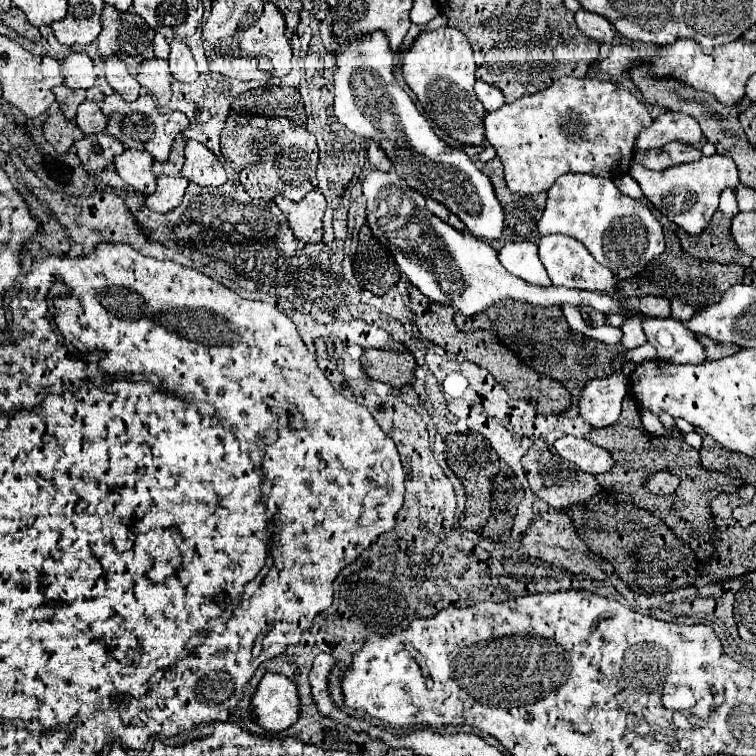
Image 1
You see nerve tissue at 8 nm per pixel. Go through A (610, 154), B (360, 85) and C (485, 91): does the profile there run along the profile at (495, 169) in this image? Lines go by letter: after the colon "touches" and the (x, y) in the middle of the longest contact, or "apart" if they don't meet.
A: touches (509, 188)
B: touches (495, 195)
C: apart

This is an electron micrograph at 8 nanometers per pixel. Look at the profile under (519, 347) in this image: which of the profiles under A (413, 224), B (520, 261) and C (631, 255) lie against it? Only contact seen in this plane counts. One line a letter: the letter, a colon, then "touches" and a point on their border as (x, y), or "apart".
A: touches (507, 298)
B: apart
C: apart

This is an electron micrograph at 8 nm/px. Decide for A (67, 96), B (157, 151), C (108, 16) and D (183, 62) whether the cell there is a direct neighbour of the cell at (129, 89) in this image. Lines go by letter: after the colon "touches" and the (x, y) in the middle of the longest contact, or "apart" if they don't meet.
A: apart
B: touches (124, 99)
C: touches (121, 61)
D: apart

